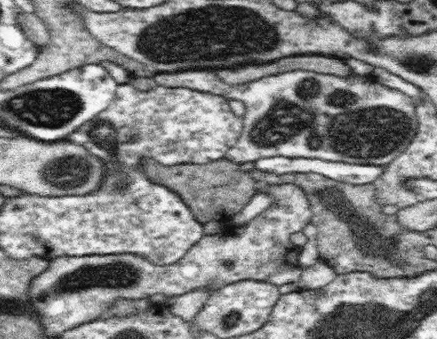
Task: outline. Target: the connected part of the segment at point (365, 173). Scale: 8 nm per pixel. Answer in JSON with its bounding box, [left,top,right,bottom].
[255,157,387,185]

